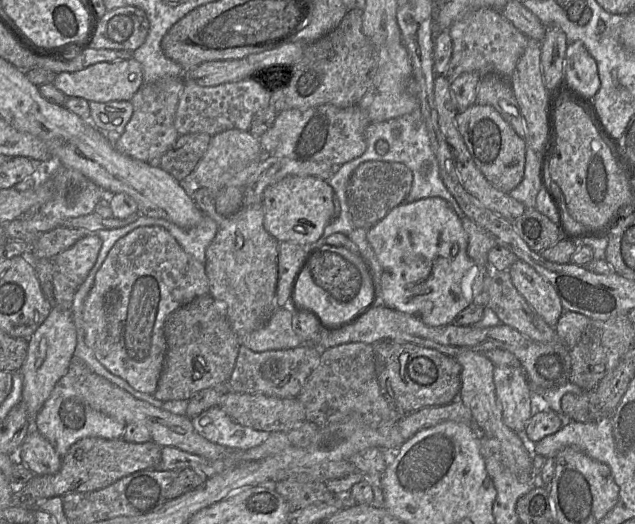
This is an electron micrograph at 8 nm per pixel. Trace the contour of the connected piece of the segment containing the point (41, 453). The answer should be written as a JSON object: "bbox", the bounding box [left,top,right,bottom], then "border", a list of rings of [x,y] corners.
{"bbox":[16,428,62,475],"border":[[[35,428],[26,435],[16,458],[34,475],[55,474],[61,468],[62,457],[50,442]]]}

